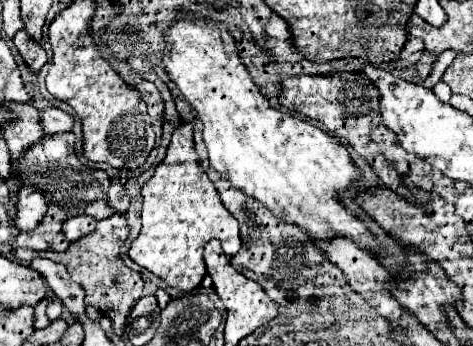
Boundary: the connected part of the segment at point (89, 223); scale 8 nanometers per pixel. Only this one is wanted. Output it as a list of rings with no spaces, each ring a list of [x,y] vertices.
[[[85,214],[63,222],[63,234],[69,242],[75,242],[75,240],[87,236],[93,228],[95,228],[95,220],[91,216],[85,216]]]

